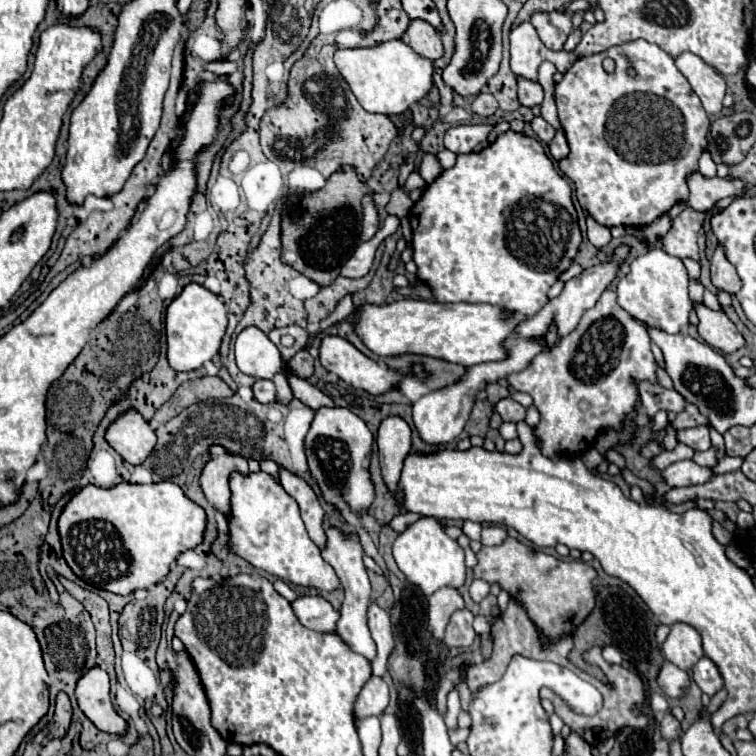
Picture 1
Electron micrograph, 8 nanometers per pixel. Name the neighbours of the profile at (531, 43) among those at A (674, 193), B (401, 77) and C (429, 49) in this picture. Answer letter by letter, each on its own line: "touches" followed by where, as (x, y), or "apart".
A: touches (570, 66)
B: apart
C: apart

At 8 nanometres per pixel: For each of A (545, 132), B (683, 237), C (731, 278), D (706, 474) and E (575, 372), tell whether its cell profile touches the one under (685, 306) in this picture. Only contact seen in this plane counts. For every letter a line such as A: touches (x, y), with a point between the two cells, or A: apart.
A: apart
B: touches (670, 255)
C: apart
D: apart
E: touches (626, 310)

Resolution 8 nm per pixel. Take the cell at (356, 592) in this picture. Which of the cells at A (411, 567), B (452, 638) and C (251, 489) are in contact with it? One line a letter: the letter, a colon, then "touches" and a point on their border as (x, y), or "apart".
A: apart
B: apart
C: touches (332, 568)

